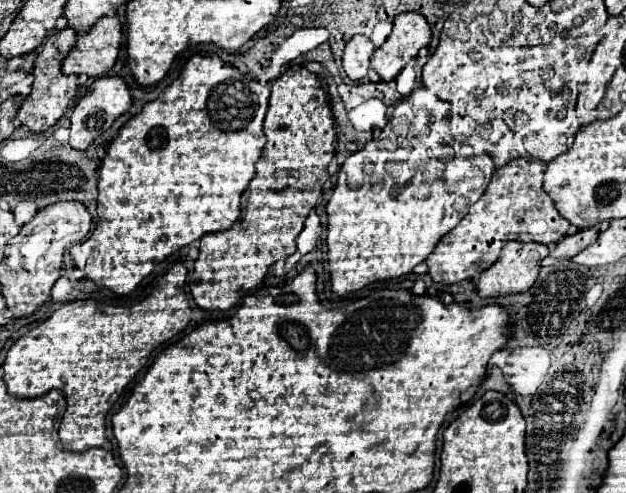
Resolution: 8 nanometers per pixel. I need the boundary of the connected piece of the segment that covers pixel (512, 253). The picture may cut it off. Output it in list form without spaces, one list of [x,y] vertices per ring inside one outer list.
[[[510,240],[502,248],[502,256],[480,274],[476,290],[480,296],[500,296],[512,292],[526,292],[538,278],[540,262],[548,256],[546,244],[522,244]]]

